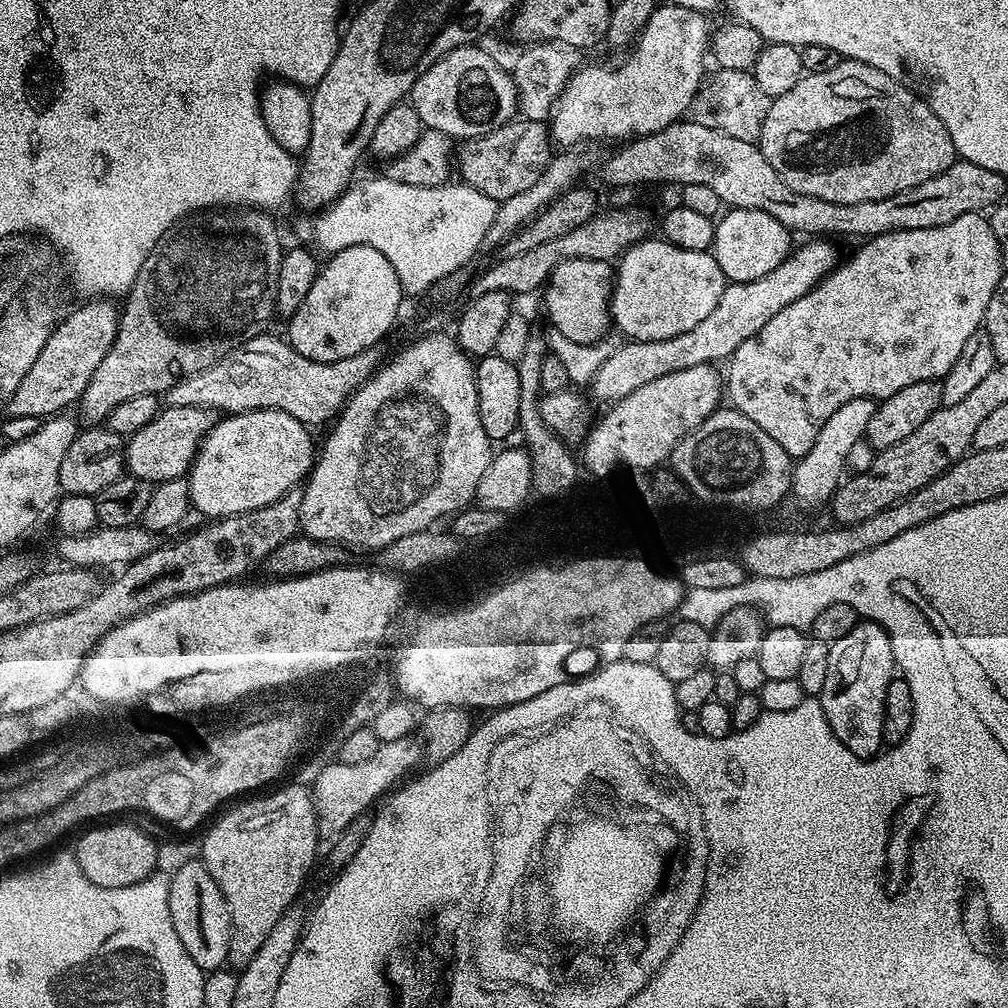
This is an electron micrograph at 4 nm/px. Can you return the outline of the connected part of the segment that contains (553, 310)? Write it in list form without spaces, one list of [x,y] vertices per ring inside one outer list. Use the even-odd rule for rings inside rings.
[[[578,258],[564,260],[554,268],[542,289],[544,312],[558,334],[566,334],[570,342],[596,344],[609,335],[612,324],[612,286],[614,268],[607,260]]]

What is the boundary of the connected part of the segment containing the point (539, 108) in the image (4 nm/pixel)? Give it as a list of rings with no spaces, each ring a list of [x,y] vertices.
[[[541,40],[529,43],[510,64],[510,75],[516,87],[516,106],[519,115],[526,120],[547,121],[552,107],[568,85],[568,79],[582,67],[581,49],[557,40]]]

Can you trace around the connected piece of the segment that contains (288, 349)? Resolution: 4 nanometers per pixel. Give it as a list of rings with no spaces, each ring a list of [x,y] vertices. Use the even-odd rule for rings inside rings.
[[[268,335],[256,336],[214,362],[214,366],[206,366],[206,370],[198,370],[182,378],[163,393],[163,403],[168,406],[210,408],[220,414],[235,414],[254,408],[277,408],[298,418],[298,422],[305,426],[327,425],[381,363],[376,348],[367,348],[338,362],[314,362],[295,352],[287,339],[280,337],[279,340],[276,336]]]

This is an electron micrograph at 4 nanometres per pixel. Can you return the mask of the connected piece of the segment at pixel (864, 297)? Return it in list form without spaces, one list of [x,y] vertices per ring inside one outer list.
[[[979,212],[962,214],[962,218],[954,218],[954,222],[946,222],[946,226],[934,226],[926,230],[902,230],[901,232],[883,232],[863,241],[864,244],[848,261],[837,263],[836,267],[815,284],[802,298],[790,302],[786,310],[778,310],[762,330],[754,338],[746,338],[738,350],[727,361],[726,396],[732,399],[731,407],[735,411],[746,414],[753,426],[761,428],[765,436],[774,438],[782,450],[786,450],[789,457],[799,458],[814,446],[814,438],[818,438],[818,430],[838,410],[838,406],[846,406],[854,398],[871,398],[877,402],[890,398],[890,394],[898,394],[902,386],[911,386],[914,382],[926,382],[944,379],[944,375],[958,362],[958,354],[962,354],[962,346],[970,342],[970,334],[981,331],[986,306],[990,306],[990,298],[998,286],[1002,273],[1005,271],[1005,261],[1000,258],[998,238],[994,238],[994,230],[990,230],[988,216]]]

